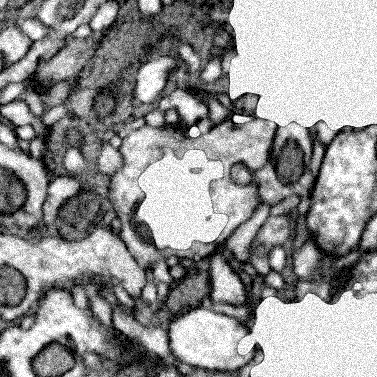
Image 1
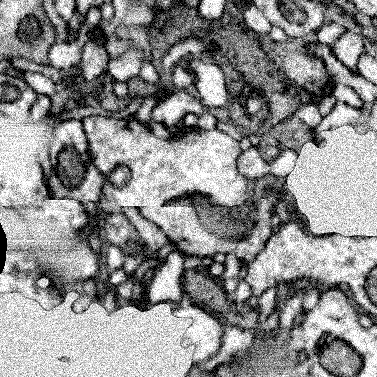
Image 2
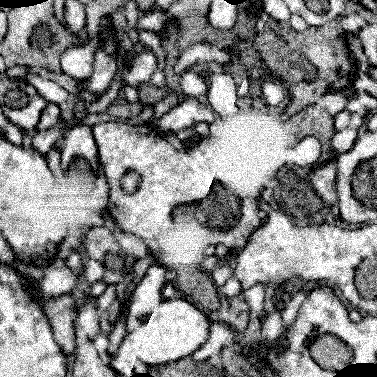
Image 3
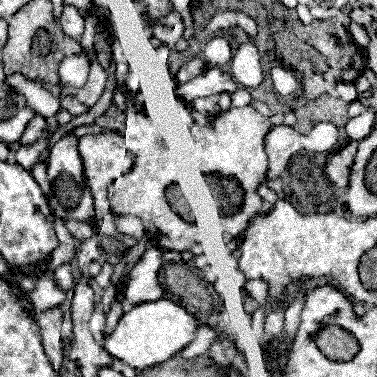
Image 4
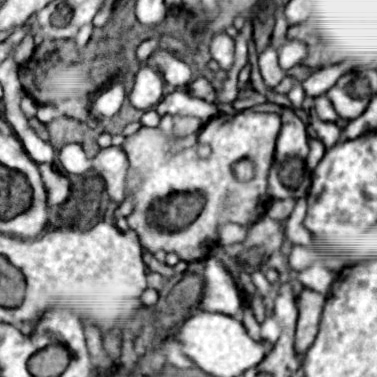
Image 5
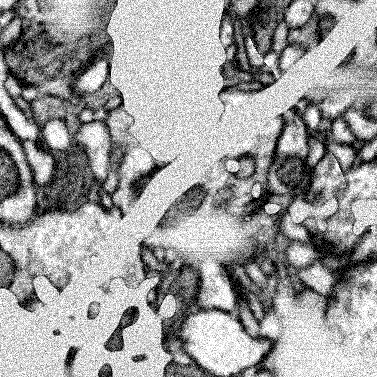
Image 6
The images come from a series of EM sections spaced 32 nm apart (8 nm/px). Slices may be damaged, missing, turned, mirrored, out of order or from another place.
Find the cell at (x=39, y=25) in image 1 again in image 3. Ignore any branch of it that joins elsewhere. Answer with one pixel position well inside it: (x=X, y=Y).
(x=352, y=23)

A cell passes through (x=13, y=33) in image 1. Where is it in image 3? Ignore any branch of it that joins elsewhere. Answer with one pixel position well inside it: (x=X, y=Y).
(x=372, y=34)

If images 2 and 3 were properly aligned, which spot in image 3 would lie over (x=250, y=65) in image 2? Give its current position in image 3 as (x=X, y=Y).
(x=271, y=53)

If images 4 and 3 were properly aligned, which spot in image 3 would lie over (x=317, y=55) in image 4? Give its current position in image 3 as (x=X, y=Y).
(x=310, y=64)

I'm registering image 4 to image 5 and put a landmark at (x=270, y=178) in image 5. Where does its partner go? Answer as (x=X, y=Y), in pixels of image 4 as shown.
(x=89, y=200)

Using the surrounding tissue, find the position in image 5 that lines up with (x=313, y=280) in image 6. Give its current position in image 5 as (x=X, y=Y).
(x=313, y=281)

